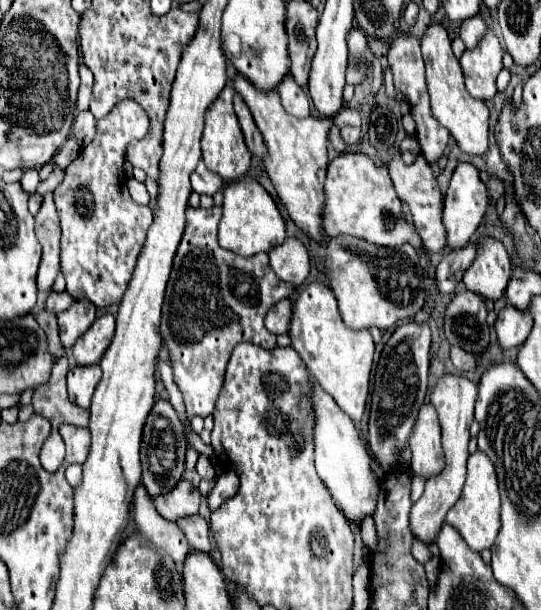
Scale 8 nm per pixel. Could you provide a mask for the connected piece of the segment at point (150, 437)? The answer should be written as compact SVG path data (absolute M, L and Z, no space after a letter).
M155 401L141 437L141 465L143 465L143 485L147 487L149 497L171 491L183 473L187 441L183 435L183 425L171 407L169 401Z

